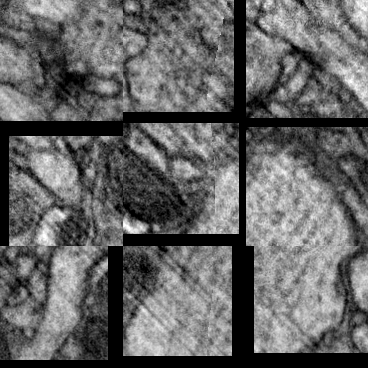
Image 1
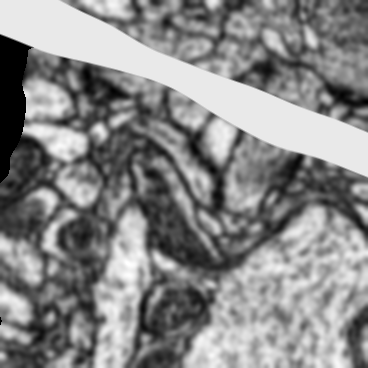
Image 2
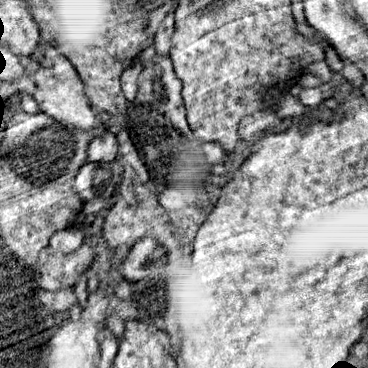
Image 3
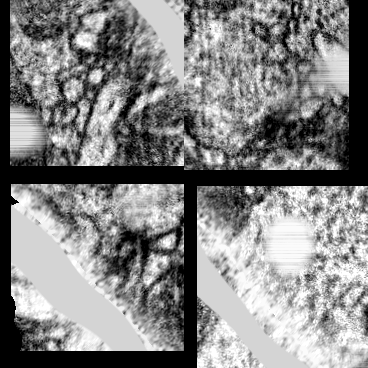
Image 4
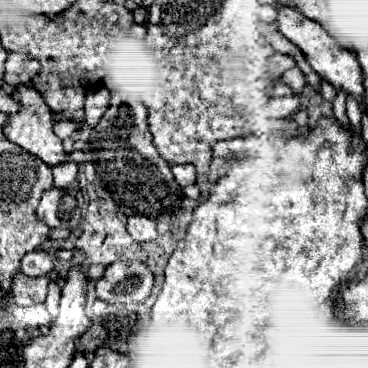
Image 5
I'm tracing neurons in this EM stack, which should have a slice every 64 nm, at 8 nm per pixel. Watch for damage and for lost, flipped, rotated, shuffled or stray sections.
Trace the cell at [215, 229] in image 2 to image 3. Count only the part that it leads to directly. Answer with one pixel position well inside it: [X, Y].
[212, 153]

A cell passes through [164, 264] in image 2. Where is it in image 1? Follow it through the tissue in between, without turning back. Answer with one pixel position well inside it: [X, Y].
[136, 228]

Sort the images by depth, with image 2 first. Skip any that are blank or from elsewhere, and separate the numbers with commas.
2, 1, 4, 5, 3

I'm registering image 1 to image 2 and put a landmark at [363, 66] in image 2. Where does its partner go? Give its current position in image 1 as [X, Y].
[327, 27]

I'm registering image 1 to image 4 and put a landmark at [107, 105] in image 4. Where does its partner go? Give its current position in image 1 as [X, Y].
[63, 280]

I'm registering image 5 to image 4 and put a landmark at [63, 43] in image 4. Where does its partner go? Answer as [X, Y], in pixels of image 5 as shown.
[23, 218]

